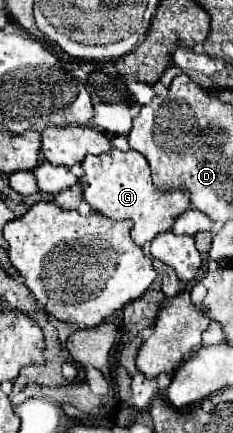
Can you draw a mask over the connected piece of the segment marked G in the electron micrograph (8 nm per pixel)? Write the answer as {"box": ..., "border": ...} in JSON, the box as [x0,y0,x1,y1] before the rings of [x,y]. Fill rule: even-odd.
{"box":[81,147,191,245],"border":[[[113,147],[111,153],[101,155],[87,155],[81,163],[83,175],[83,197],[91,205],[93,211],[109,217],[109,219],[131,219],[133,233],[131,239],[137,245],[145,245],[153,241],[159,233],[171,231],[175,219],[191,207],[189,193],[183,189],[159,191],[155,189],[149,173],[147,159],[141,153],[119,151]]]}

